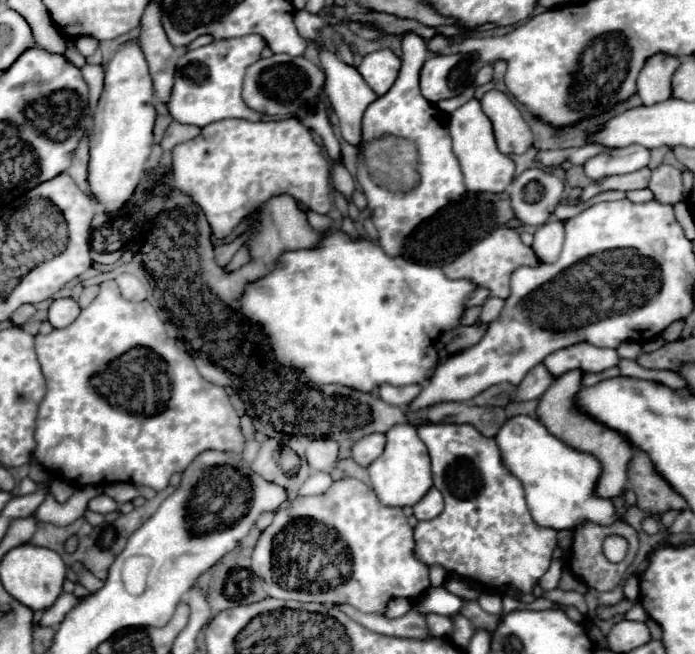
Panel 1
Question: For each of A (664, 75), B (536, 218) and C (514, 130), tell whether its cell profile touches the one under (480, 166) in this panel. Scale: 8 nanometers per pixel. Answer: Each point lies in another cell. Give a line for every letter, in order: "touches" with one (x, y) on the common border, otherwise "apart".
A: apart
B: touches (509, 184)
C: touches (492, 130)

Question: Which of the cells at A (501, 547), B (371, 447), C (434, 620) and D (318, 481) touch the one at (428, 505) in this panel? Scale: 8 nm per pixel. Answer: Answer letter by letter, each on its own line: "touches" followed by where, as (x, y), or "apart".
A: touches (443, 505)
B: apart
C: apart
D: apart

